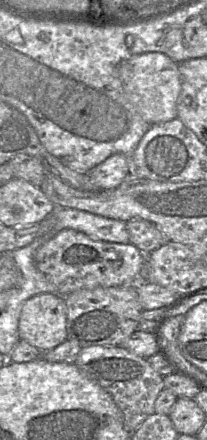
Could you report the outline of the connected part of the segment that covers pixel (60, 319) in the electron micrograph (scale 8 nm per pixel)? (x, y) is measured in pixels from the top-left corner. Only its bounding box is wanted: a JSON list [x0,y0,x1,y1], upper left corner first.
[18,293,68,352]

